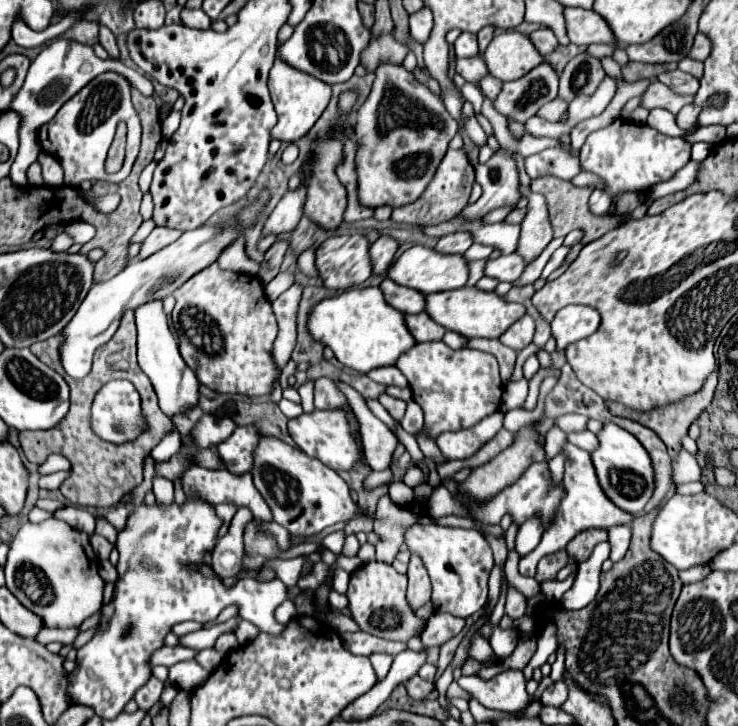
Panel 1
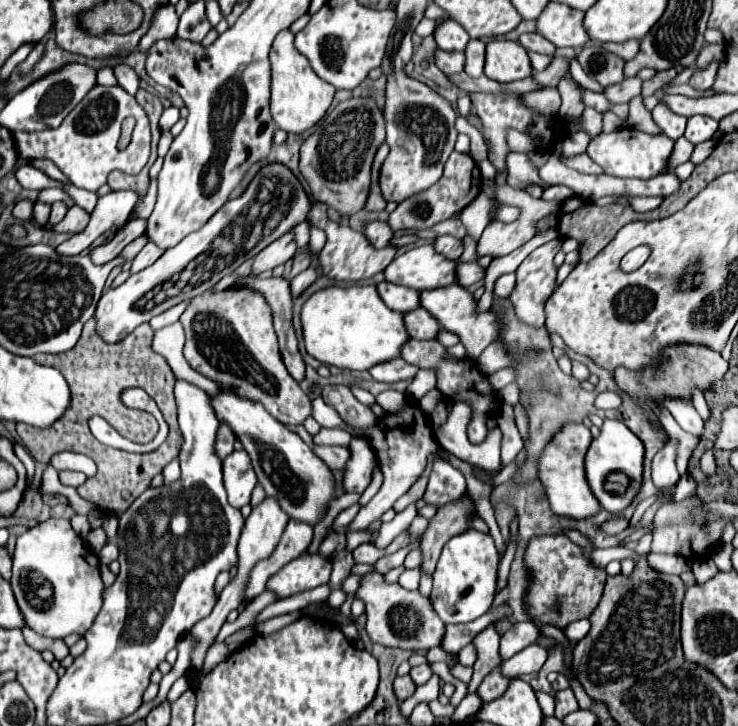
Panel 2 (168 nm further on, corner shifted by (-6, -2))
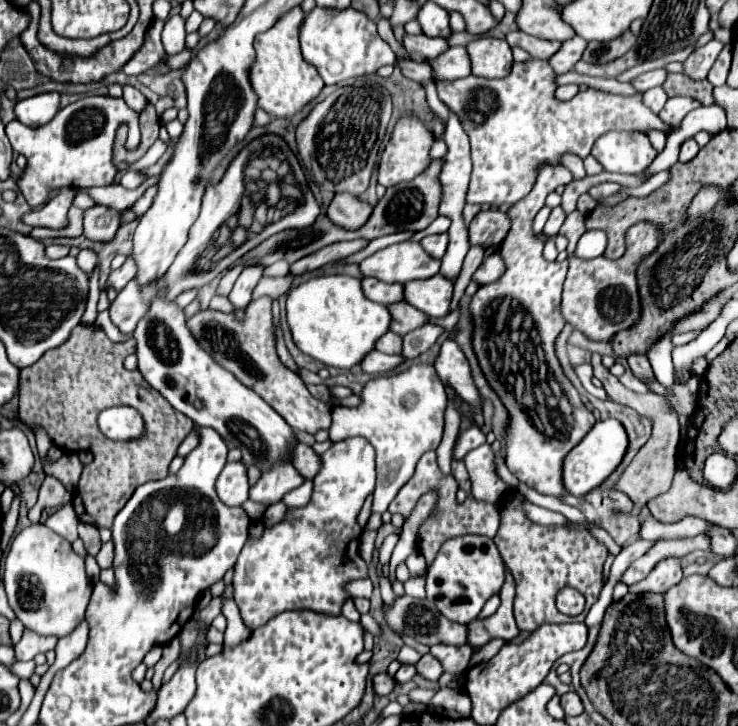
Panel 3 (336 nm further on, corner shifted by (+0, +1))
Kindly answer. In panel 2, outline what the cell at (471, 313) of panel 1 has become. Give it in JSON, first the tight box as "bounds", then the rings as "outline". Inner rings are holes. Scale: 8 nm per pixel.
{"bounds":[420,284,500,362],"outline":[[[452,284],[452,286],[444,286],[444,288],[434,288],[434,290],[424,290],[420,292],[420,306],[426,308],[438,322],[444,330],[448,332],[454,332],[460,342],[464,344],[466,348],[466,358],[476,362],[478,356],[482,354],[482,350],[486,346],[490,346],[496,338],[498,338],[498,330],[500,330],[500,324],[498,324],[498,318],[492,314],[492,312],[484,312],[484,314],[478,314],[476,312],[476,302],[472,298],[472,294],[458,286],[458,284]]]}

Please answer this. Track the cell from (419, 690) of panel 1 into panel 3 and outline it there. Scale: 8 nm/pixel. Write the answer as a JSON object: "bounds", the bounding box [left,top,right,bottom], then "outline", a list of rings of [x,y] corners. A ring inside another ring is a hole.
{"bounds":[372,673,396,695],"outline":[[[380,673],[372,681],[374,681],[374,691],[378,695],[390,695],[394,691],[394,685],[396,685],[394,677],[390,677],[388,673]]]}

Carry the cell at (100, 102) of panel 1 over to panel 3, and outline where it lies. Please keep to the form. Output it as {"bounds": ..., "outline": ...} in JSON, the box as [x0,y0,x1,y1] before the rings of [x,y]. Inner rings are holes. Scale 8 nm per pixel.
{"bounds":[6,95,140,209],"outline":[[[86,95],[58,111],[58,115],[38,127],[26,127],[20,121],[10,121],[6,125],[6,135],[14,151],[20,151],[28,159],[28,167],[18,181],[20,193],[26,197],[32,209],[42,207],[46,197],[58,189],[72,187],[94,187],[94,185],[110,185],[116,169],[112,165],[112,143],[120,123],[128,123],[128,141],[126,149],[136,149],[140,143],[140,127],[138,127],[138,113],[130,111],[122,97],[110,95]]]}

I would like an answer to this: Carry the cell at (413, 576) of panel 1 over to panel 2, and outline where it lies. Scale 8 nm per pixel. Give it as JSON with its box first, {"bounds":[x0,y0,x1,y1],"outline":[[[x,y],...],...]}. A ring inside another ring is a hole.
{"bounds":[420,498,476,574],"outline":[[[460,498],[452,504],[446,504],[436,512],[436,516],[430,520],[428,530],[422,536],[420,550],[424,554],[422,568],[424,572],[432,574],[440,556],[442,546],[448,542],[448,538],[468,530],[468,518],[476,512],[472,498]]]}

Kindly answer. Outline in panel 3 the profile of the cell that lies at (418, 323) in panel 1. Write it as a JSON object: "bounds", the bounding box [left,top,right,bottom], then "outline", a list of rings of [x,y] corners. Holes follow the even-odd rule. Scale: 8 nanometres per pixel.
{"bounds":[388,301,428,335],"outline":[[[400,301],[400,303],[394,303],[388,307],[390,309],[390,315],[392,315],[392,325],[390,325],[390,331],[398,333],[398,335],[406,335],[422,325],[428,323],[428,317],[418,311],[416,307],[412,307],[410,303],[406,301]]]}

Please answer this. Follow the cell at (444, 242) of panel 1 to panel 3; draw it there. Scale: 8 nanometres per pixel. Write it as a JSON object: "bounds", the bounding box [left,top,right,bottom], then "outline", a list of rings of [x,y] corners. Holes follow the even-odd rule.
{"bounds":[420,233,448,259],"outline":[[[440,233],[440,235],[428,235],[420,241],[420,245],[426,249],[426,253],[430,257],[442,259],[446,247],[448,247],[448,233]]]}

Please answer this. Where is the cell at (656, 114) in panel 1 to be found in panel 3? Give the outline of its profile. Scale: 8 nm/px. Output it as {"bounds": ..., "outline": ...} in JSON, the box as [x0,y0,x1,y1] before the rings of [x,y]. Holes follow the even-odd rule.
{"bounds":[642,87,668,115],"outline":[[[654,87],[642,95],[642,103],[646,103],[646,107],[650,107],[650,111],[654,111],[656,115],[662,111],[666,101],[668,101],[668,97],[662,87]]]}

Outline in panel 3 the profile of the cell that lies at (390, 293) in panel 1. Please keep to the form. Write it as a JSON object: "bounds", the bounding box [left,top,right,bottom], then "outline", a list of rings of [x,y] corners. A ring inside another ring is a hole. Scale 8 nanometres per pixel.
{"bounds":[362,277,404,307],"outline":[[[364,277],[362,279],[362,289],[364,289],[368,299],[372,299],[376,303],[382,303],[386,307],[404,299],[404,285],[398,285],[398,283],[390,285],[390,283],[378,281],[374,277]]]}

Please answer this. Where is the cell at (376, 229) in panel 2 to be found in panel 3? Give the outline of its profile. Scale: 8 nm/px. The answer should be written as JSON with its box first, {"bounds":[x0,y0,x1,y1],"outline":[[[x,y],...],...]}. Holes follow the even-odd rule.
{"bounds":[328,193,372,231],"outline":[[[338,193],[334,195],[328,207],[328,219],[346,231],[356,231],[358,227],[366,225],[366,219],[370,219],[370,211],[372,205],[360,201],[358,197],[352,197],[348,193]]]}

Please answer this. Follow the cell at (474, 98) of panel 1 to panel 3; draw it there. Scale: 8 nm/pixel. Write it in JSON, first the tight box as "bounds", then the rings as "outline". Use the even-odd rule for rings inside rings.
{"bounds":[632,69,666,91],"outline":[[[656,69],[656,71],[648,71],[648,73],[642,73],[638,75],[636,79],[632,79],[632,85],[640,91],[646,91],[646,89],[652,89],[652,87],[658,87],[664,83],[666,79],[666,71],[664,69]]]}

